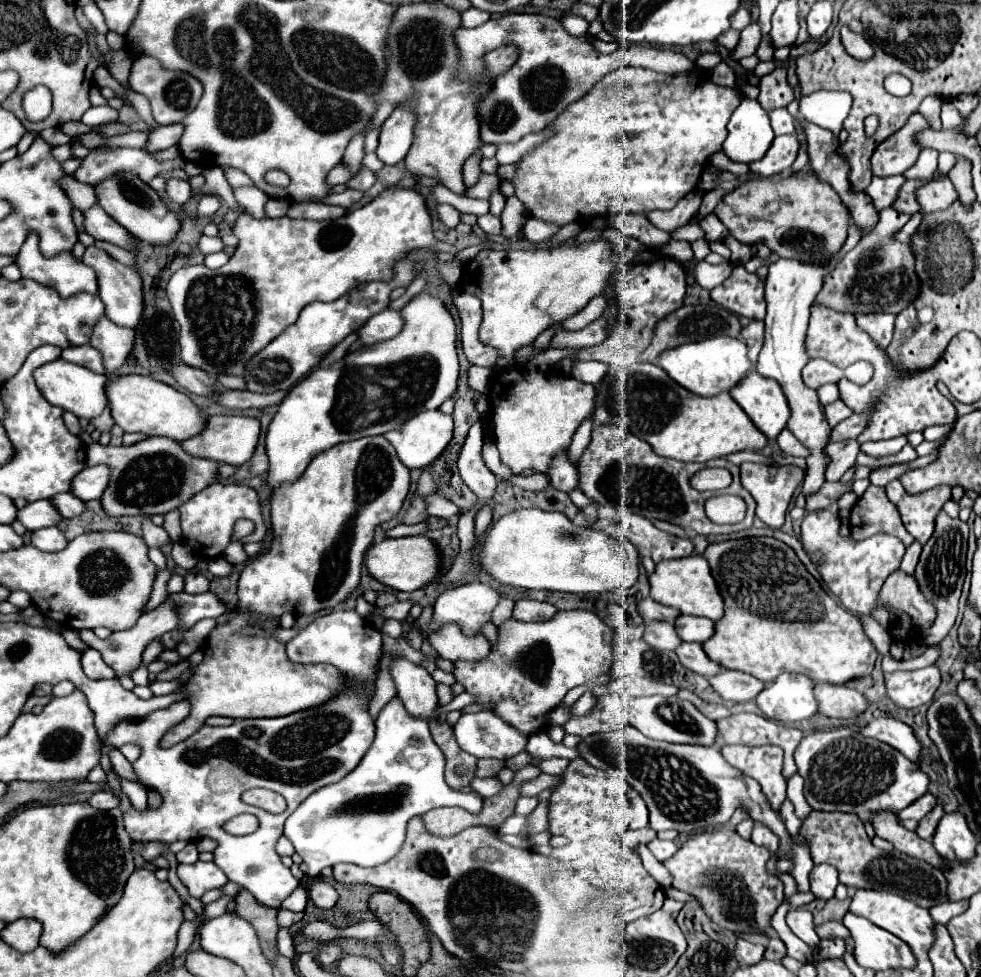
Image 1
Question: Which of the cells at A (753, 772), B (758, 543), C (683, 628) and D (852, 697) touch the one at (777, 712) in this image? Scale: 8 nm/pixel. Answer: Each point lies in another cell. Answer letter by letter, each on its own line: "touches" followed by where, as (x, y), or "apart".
A: apart
B: touches (799, 673)
C: apart
D: touches (815, 697)

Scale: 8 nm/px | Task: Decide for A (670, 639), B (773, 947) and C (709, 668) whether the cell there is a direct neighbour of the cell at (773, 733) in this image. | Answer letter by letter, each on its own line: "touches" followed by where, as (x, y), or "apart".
A: apart
B: apart
C: apart

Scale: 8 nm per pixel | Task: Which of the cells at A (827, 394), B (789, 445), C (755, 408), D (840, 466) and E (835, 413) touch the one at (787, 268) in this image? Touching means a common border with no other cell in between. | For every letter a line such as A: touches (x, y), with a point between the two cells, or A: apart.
A: touches (818, 398)
B: touches (800, 441)
C: touches (782, 391)
D: touches (827, 463)
E: touches (826, 417)

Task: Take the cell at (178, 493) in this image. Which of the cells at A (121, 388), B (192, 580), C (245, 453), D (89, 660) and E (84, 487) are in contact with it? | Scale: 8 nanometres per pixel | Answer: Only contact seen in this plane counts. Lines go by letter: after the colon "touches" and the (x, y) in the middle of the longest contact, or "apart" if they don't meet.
A: touches (164, 437)
B: apart
C: touches (196, 455)
D: apart
E: touches (109, 474)

